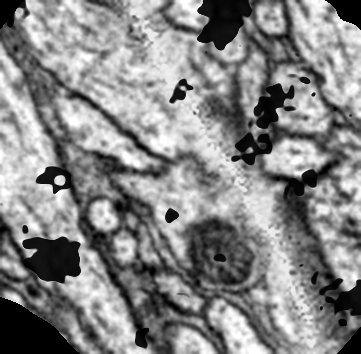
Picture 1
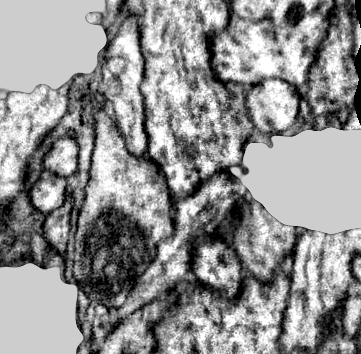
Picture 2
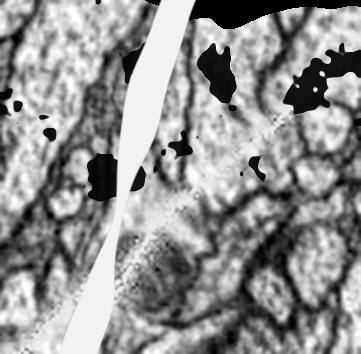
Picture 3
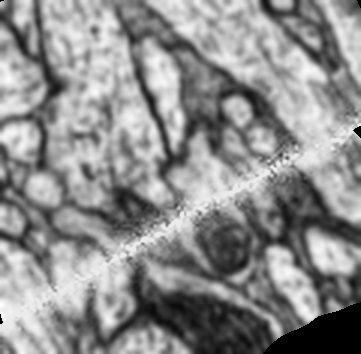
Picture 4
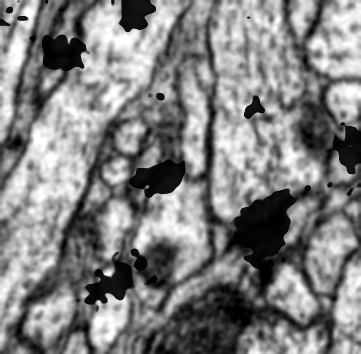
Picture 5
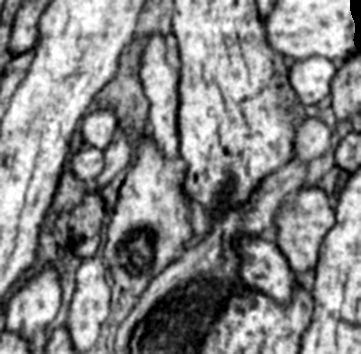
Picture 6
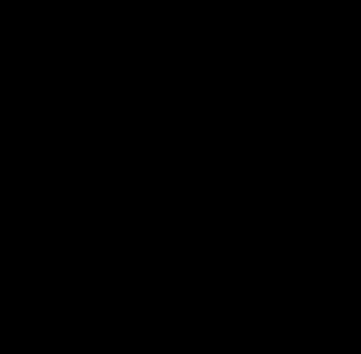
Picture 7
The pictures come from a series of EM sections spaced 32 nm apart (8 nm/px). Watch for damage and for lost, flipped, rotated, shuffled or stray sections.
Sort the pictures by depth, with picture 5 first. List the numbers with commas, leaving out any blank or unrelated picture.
5, 6, 4, 1, 3, 2

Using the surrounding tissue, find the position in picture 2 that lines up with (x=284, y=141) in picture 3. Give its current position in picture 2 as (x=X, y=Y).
(x=238, y=124)

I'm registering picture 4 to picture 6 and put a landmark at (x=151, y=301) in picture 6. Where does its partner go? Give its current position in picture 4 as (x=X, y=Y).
(x=230, y=299)

